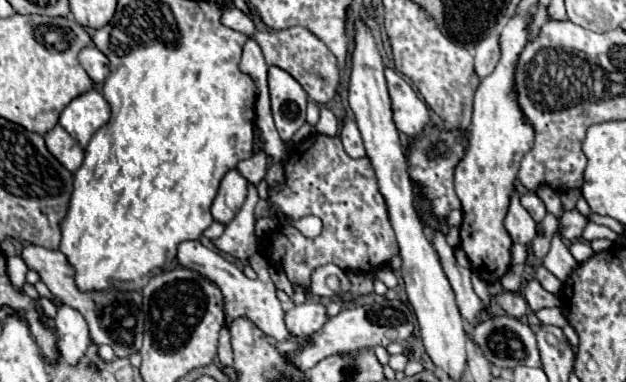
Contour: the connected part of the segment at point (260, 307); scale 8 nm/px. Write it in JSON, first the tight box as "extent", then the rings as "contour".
{"extent":[178,241,306,341],"contour":[[[184,241],[180,247],[178,247],[178,261],[182,267],[186,269],[194,269],[198,273],[202,273],[204,277],[208,277],[210,281],[214,281],[222,295],[224,295],[224,303],[226,303],[226,313],[228,313],[228,321],[232,319],[238,319],[238,317],[246,317],[250,319],[258,329],[262,329],[266,335],[274,337],[276,341],[284,341],[284,339],[290,339],[290,341],[306,341],[306,337],[290,337],[290,333],[286,331],[286,325],[284,325],[284,311],[282,311],[282,303],[280,299],[276,297],[276,287],[272,283],[268,271],[268,261],[259,253],[255,253],[249,258],[249,264],[256,272],[256,279],[248,279],[236,265],[232,265],[230,261],[226,261],[220,253],[204,247],[202,243],[198,241]]]}

